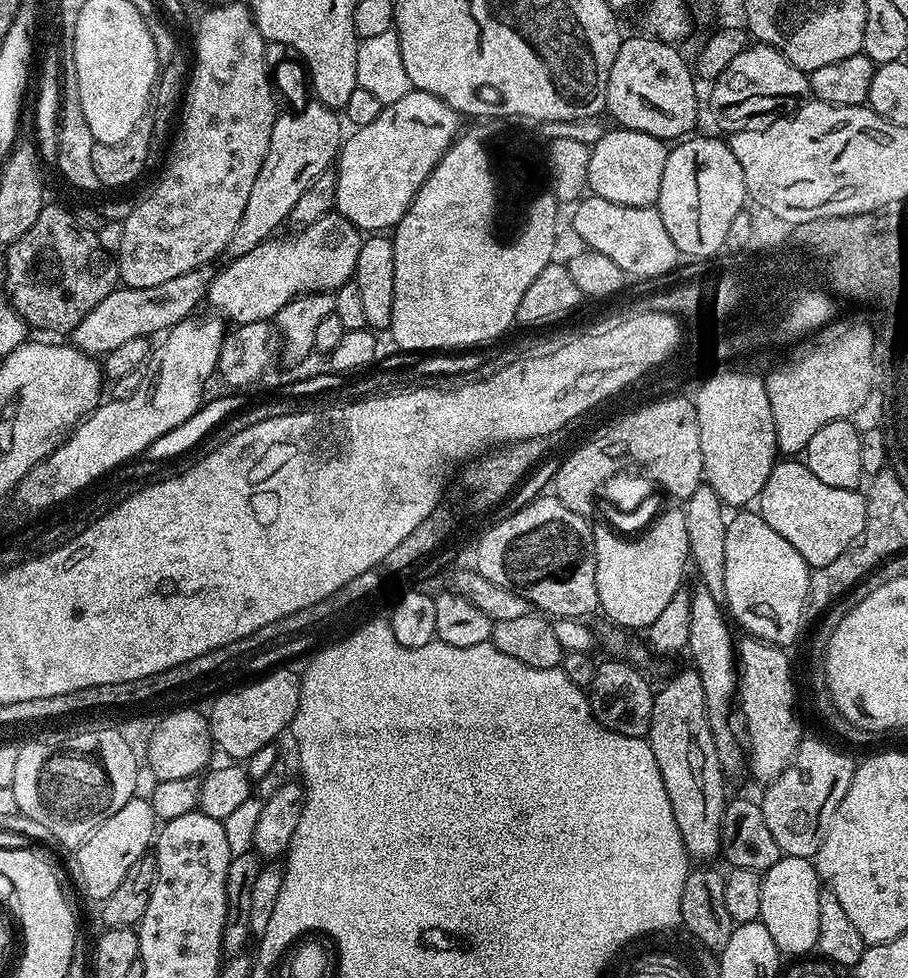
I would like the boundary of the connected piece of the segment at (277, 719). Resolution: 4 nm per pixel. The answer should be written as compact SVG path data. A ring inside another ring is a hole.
M280 668L253 684L232 688L224 692L212 704L212 712L207 713L208 725L212 731L212 742L236 762L247 761L254 750L273 743L280 731L291 725L298 708L300 697L300 676L288 668Z

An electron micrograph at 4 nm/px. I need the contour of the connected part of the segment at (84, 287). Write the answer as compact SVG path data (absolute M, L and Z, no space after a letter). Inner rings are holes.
M49 203L38 214L34 226L20 238L7 245L4 256L4 292L7 303L23 318L29 329L45 328L48 332L71 333L72 329L118 287L118 264L100 244L97 233L83 229L73 213Z

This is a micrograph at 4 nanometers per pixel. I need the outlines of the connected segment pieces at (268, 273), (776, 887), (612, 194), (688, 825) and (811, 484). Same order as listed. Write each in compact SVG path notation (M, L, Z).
M338 211L327 212L322 218L318 218L318 222L303 225L293 232L296 232L293 236L277 235L262 241L254 246L254 250L250 250L250 254L242 254L242 258L229 259L228 265L213 275L212 285L208 288L206 300L208 304L212 303L211 311L229 321L232 319L236 326L271 321L278 310L282 310L282 306L286 306L286 302L290 302L295 296L310 292L332 292L355 277L362 232Z
M781 855L770 870L762 874L762 910L760 923L770 930L774 946L788 958L804 958L818 942L818 898L822 891L815 863L809 858Z
M619 126L605 131L604 136L596 144L591 145L590 168L588 170L587 191L598 198L606 198L606 202L614 202L622 206L642 206L643 208L655 205L660 196L662 186L662 170L666 170L666 158L669 149L665 141L654 138L645 132L630 130Z
M688 666L685 667L685 672L680 672L664 689L657 691L652 697L652 721L648 727L647 741L650 750L654 750L654 762L658 762L658 774L662 774L662 782L666 786L666 794L670 798L670 810L674 810L674 822L678 822L678 834L682 834L682 842L684 848L689 854L689 857L696 862L708 862L713 855L714 857L720 850L720 823L722 822L722 814L724 813L724 806L726 803L726 795L724 796L724 779L726 773L721 768L718 762L718 754L714 746L714 738L712 731L708 726L708 715L706 715L706 698L702 694L702 678L696 673L695 668Z
M784 458L773 464L770 478L766 478L766 486L762 486L760 491L759 504L758 515L766 522L766 526L770 526L770 530L778 530L778 534L782 534L782 538L786 538L786 542L790 542L790 546L794 546L794 550L798 550L798 554L802 554L802 558L812 568L821 568L834 562L838 554L845 552L851 544L860 539L866 526L868 502L863 491L826 486L826 482L810 474L807 464L796 458Z

